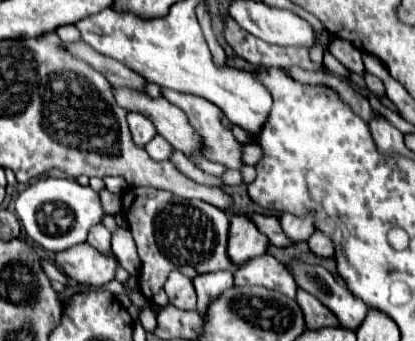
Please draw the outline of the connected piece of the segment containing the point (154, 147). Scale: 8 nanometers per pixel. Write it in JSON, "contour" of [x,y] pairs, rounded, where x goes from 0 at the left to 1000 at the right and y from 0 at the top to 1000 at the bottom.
{"contour":[[[373,396],[373,408],[364,408],[354,425],[349,425],[349,443],[359,443],[359,460],[373,466],[373,472],[398,472],[412,460],[412,443],[417,431],[407,419],[398,419],[398,408],[388,396]]]}

